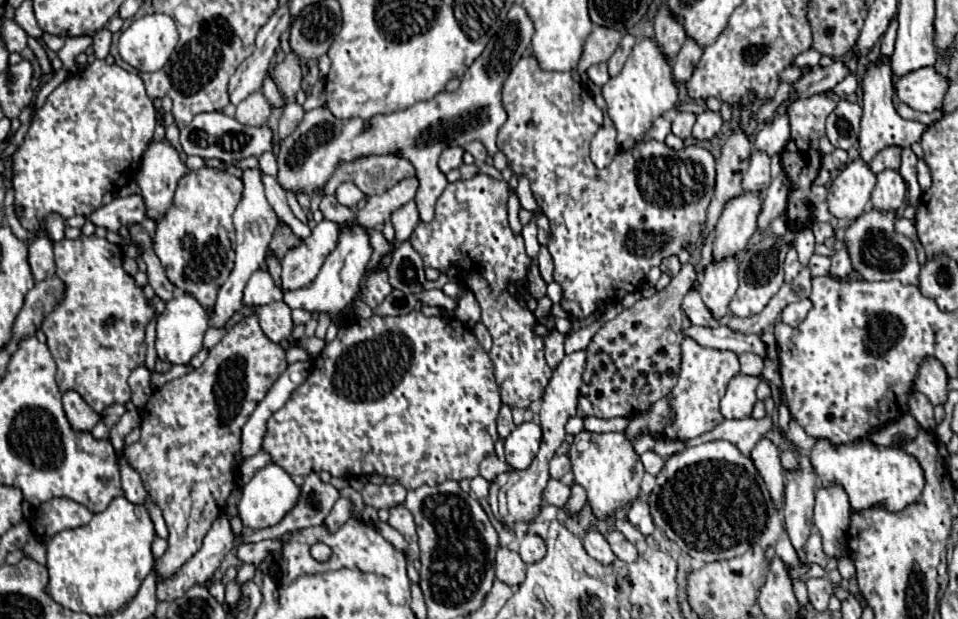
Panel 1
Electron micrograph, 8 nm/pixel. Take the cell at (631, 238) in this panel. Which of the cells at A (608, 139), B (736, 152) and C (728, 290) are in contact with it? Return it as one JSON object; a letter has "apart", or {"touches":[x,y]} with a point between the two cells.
{"A":{"touches":[589,151]},"B":{"touches":[712,196]},"C":"apart"}

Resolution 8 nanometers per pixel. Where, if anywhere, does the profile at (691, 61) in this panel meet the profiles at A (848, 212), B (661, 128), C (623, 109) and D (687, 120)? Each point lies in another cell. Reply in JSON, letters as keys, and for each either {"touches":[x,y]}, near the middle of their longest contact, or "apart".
{"A":"apart","B":"apart","C":{"touches":[672,74]},"D":"apart"}

